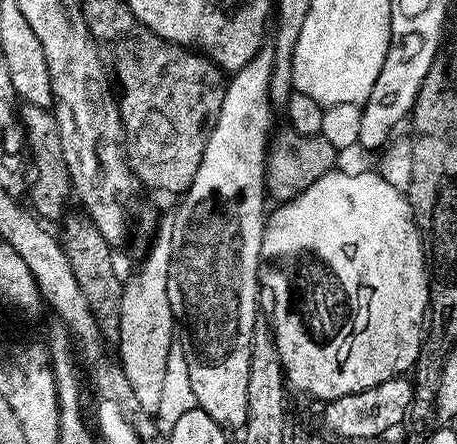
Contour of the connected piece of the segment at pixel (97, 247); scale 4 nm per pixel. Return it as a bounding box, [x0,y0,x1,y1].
[61,211,124,343]

